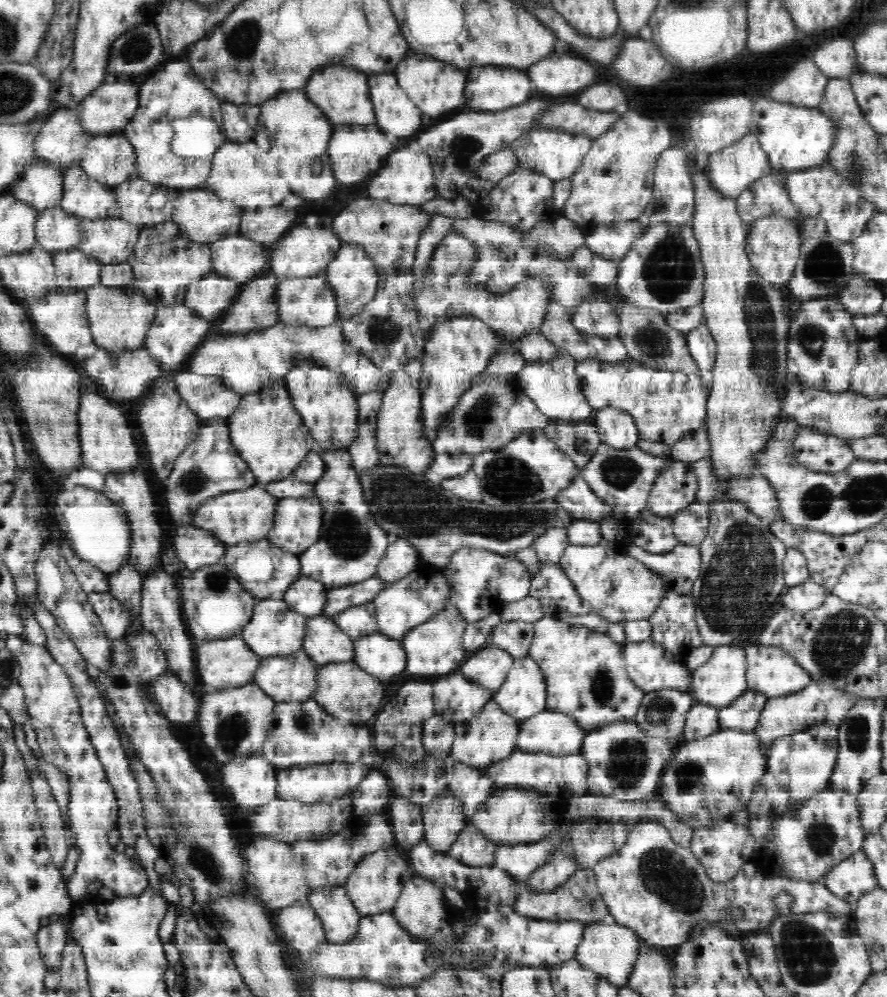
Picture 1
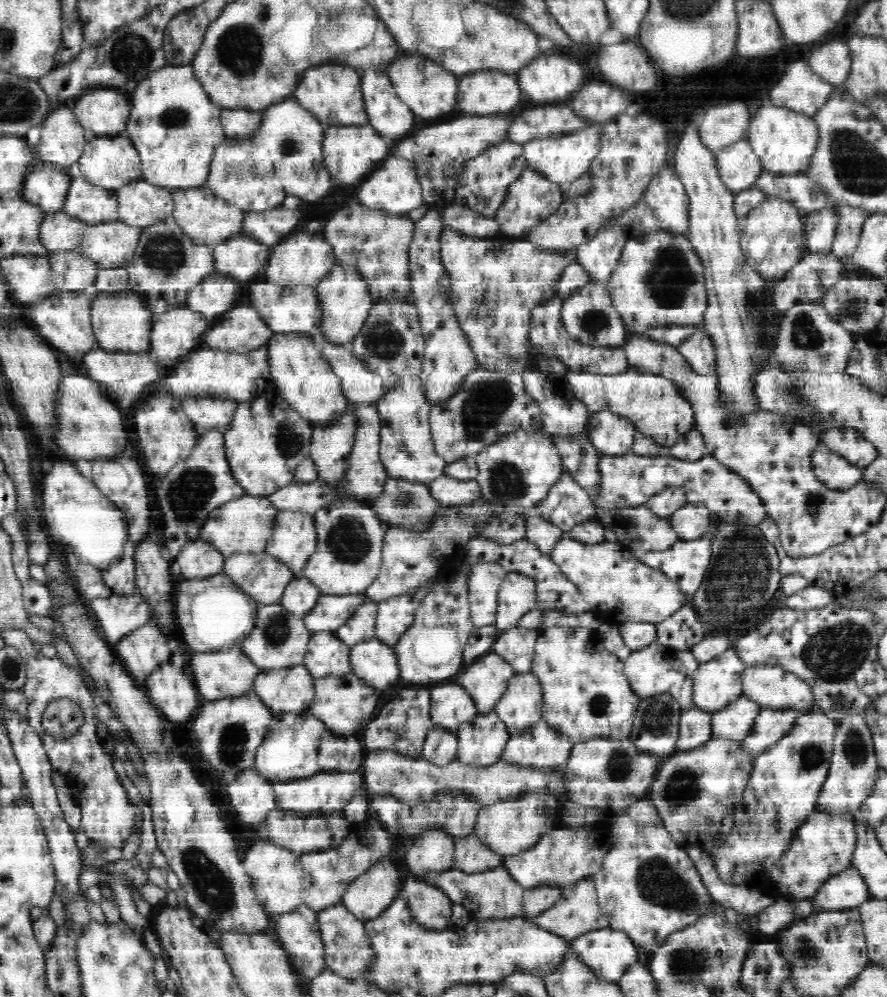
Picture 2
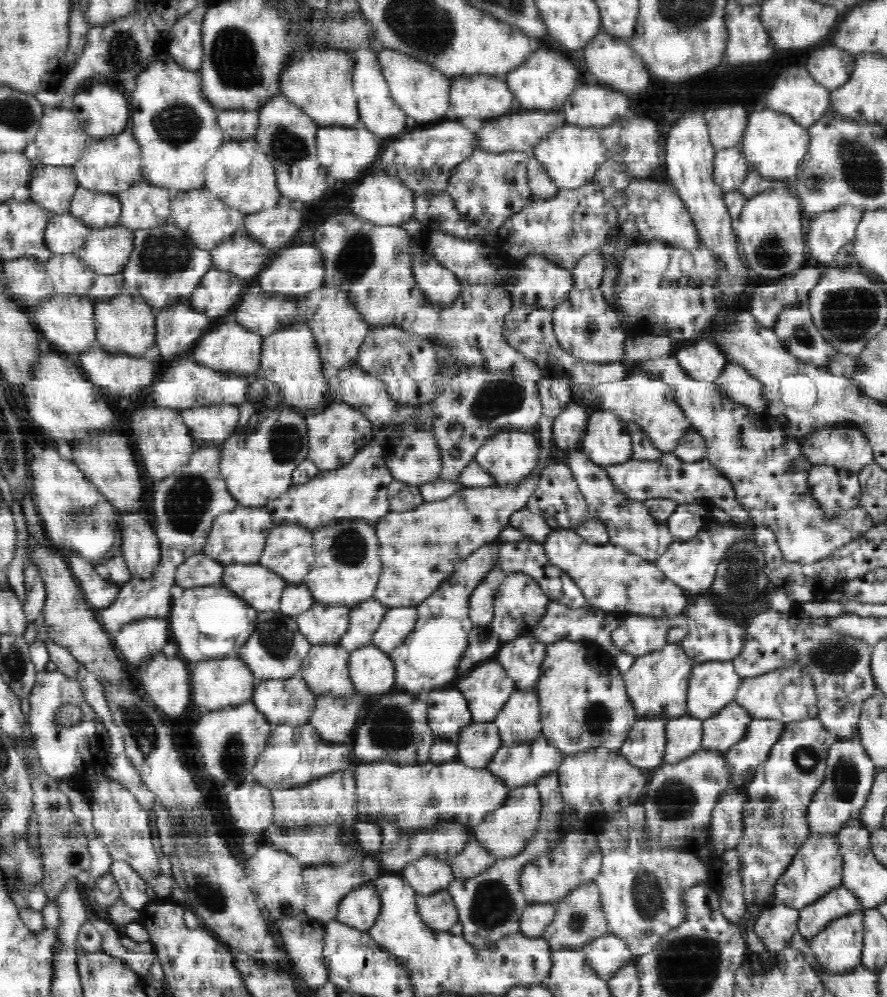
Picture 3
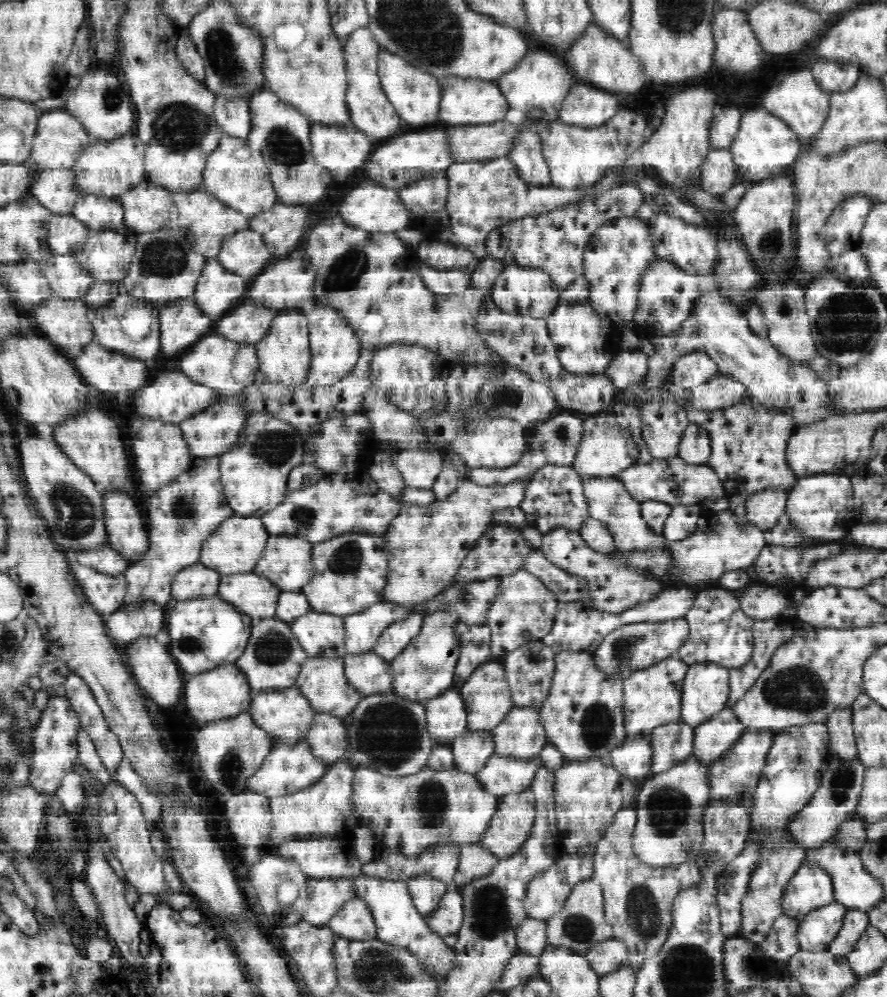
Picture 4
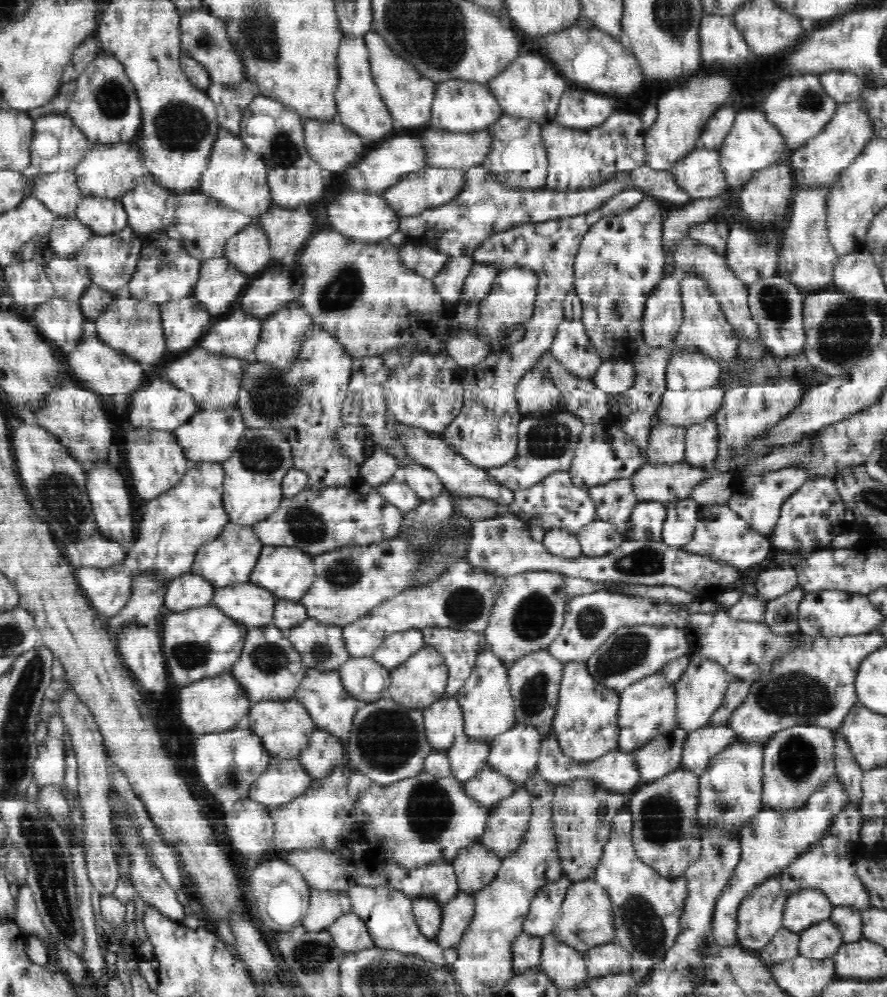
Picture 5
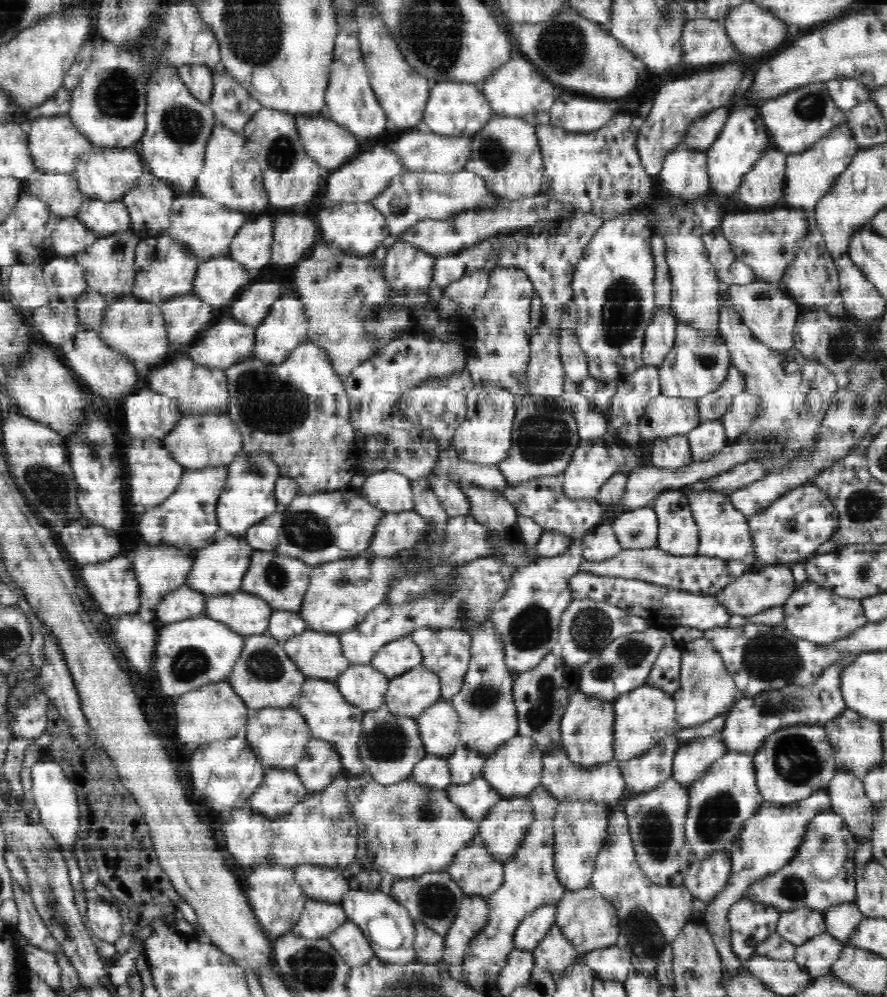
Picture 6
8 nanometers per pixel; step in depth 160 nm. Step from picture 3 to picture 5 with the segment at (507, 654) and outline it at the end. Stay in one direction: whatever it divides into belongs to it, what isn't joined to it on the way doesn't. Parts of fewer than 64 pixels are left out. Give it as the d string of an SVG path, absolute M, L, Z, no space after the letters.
M548 649L524 654L520 660L508 665L508 680L515 708L516 722L522 722L541 732L543 739L555 737L552 722L559 700L563 662L554 658Z

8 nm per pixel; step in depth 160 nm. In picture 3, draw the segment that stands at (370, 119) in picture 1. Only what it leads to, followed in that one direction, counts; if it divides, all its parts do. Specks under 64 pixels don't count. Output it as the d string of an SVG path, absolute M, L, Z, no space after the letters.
M316 42L314 43L314 50L310 50L310 54L302 54L302 58L298 58L298 62L294 62L294 66L290 66L290 70L286 70L286 86L282 86L281 94L286 98L289 98L296 106L299 106L310 118L313 118L320 126L354 126L358 121L361 120L361 115L358 112L357 107L357 97L354 94L353 85L353 70L354 61L350 53L342 50L336 49L336 47L316 47Z

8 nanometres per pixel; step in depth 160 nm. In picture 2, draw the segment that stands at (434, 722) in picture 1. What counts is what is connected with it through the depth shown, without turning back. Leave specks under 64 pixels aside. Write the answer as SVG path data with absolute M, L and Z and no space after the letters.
M432 727L423 744L422 758L432 764L444 766L457 759L458 738L453 732Z

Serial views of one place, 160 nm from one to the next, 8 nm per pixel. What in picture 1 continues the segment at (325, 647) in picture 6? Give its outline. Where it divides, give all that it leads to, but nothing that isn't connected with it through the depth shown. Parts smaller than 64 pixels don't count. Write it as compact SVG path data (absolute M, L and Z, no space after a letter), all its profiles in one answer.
M374 574L370 578L363 579L362 582L329 588L328 600L322 615L333 619L339 611L344 611L347 607L373 601L385 586L380 575Z

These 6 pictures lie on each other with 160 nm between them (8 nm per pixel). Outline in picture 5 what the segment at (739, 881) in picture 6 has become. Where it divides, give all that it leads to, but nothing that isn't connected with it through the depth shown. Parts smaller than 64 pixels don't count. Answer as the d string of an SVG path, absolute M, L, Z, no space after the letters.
M834 774L808 798L803 807L786 812L764 807L740 828L741 858L734 876L730 878L715 904L712 933L716 944L731 946L737 942L737 914L742 899L745 899L764 879L782 872L796 858L810 851L830 830L834 817L844 812L849 802L849 792L845 790L841 776Z

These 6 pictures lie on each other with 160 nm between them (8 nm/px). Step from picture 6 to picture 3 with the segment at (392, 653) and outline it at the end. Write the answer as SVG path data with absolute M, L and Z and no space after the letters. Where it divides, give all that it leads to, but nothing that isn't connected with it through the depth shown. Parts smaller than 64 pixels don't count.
M414 606L388 607L378 630L374 633L373 644L390 654L400 646L413 630L418 620L418 609Z

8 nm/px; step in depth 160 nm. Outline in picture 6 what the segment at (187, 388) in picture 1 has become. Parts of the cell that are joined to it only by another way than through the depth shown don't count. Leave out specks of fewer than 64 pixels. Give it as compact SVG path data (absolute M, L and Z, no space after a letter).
M204 412L183 416L164 438L166 438L166 448L170 448L170 452L174 452L174 459L178 463L181 463L185 469L198 470L202 467L227 467L234 462L234 458L243 450L242 431L243 429L239 429L237 423L227 413Z

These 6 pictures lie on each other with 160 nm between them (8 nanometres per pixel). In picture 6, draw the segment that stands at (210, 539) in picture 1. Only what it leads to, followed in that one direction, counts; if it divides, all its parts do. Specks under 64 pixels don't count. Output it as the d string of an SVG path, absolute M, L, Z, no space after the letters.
M183 583L178 590L170 591L154 609L155 616L162 624L178 622L180 619L194 618L205 612L207 596L201 591Z

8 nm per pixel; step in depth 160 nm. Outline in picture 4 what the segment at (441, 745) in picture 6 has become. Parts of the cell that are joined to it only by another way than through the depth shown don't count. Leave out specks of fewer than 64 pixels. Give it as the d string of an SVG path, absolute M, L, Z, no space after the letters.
M457 688L424 702L427 730L434 743L450 745L459 735L467 732L467 713L464 699Z

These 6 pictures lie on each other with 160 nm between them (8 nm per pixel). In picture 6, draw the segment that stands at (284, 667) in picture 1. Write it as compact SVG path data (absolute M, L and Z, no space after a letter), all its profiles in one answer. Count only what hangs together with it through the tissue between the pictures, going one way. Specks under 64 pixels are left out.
M262 707L261 710L251 712L246 726L246 739L250 747L258 751L258 761L267 769L286 767L294 769L302 760L306 746L312 739L310 728L300 711L296 707Z

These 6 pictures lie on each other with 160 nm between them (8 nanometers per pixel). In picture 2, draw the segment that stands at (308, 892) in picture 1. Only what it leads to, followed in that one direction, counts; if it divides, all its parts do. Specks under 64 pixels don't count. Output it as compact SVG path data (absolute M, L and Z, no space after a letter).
M341 902L324 907L323 910L317 911L317 913L321 930L321 939L322 942L325 943L325 968L341 975L342 978L353 980L360 980L362 978L365 980L361 974L369 965L371 956L373 955L373 950L371 950L370 938L367 937L364 923L361 919L356 918L353 911L348 910Z

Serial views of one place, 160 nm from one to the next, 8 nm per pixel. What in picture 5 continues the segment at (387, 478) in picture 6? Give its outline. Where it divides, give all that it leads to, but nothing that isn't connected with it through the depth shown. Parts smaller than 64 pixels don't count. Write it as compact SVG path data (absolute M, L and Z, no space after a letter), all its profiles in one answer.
M398 468L386 484L380 485L378 493L386 501L402 510L402 513L415 511L415 508L423 502L414 489L405 483L404 468Z

